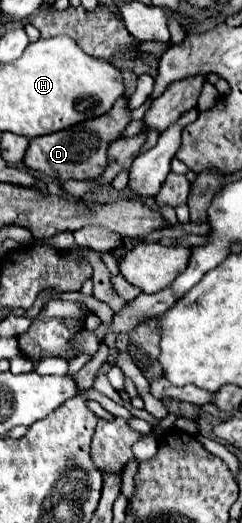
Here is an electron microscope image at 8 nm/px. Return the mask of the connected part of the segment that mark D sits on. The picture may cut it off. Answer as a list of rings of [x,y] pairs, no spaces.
[[[119,98],[115,102],[113,110],[101,118],[93,118],[93,120],[87,120],[73,128],[53,132],[47,136],[31,138],[23,164],[31,170],[43,172],[45,176],[51,176],[57,180],[93,180],[93,178],[97,178],[107,166],[107,146],[113,140],[117,140],[119,132],[131,122],[129,114],[125,110],[125,104],[127,104],[127,100]]]

